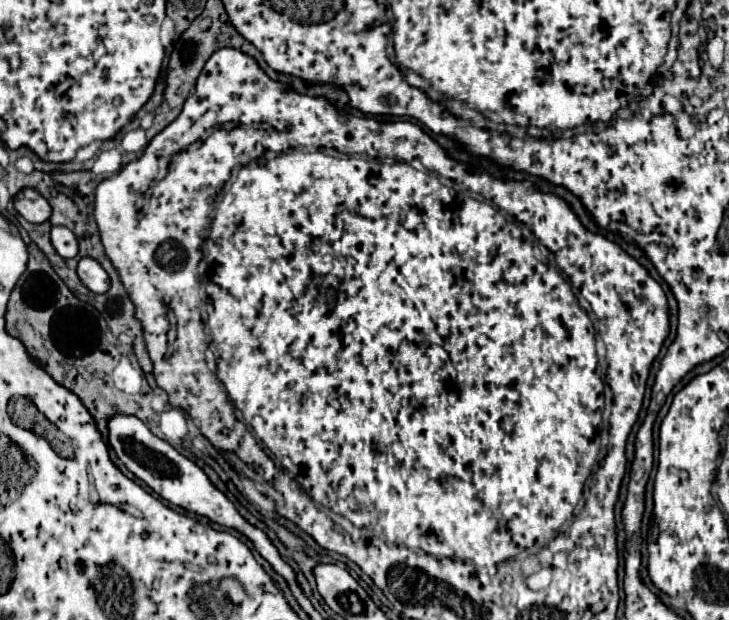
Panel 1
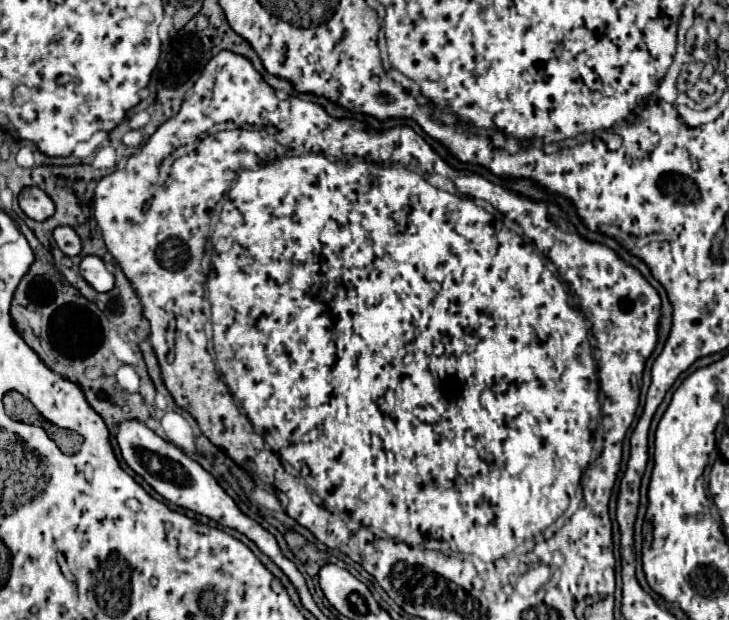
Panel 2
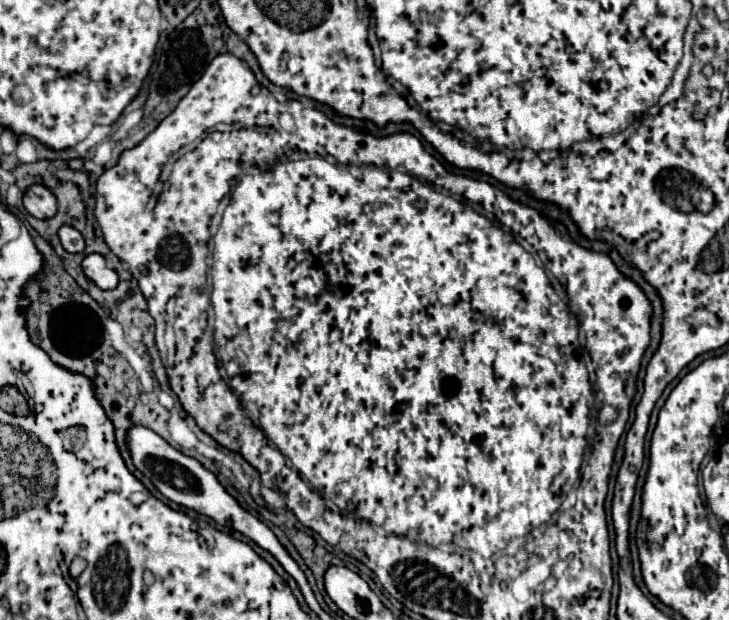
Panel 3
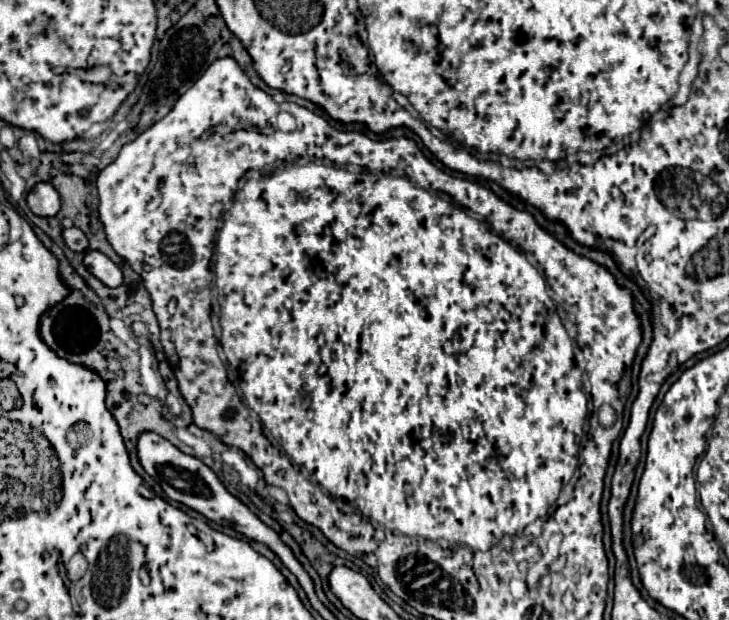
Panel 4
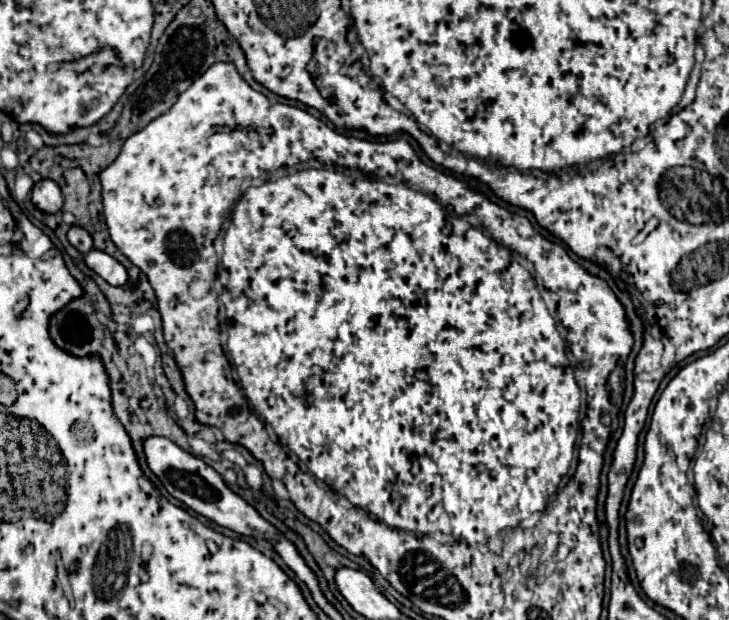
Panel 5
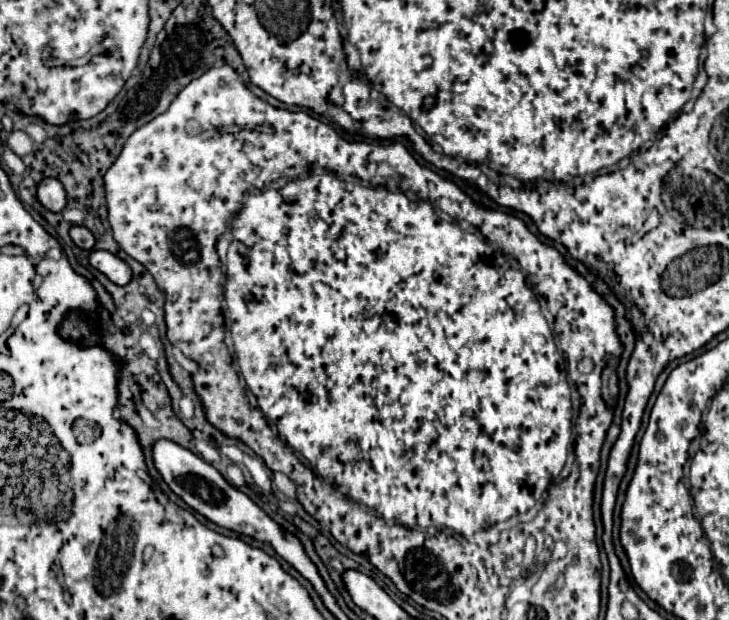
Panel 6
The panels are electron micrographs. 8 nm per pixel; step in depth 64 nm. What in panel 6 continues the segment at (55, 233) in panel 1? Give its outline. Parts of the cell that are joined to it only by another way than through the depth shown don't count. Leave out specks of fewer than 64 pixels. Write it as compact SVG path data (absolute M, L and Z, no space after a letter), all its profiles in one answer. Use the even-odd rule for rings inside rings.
M72 226L70 238L80 250L92 250L94 248L94 236L86 226Z

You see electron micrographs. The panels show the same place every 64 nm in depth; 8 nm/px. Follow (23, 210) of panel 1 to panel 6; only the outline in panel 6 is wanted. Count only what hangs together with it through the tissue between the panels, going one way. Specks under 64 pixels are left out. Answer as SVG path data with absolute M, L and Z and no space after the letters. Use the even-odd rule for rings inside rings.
M44 178L38 184L38 202L50 212L60 212L66 206L66 192L56 178Z

